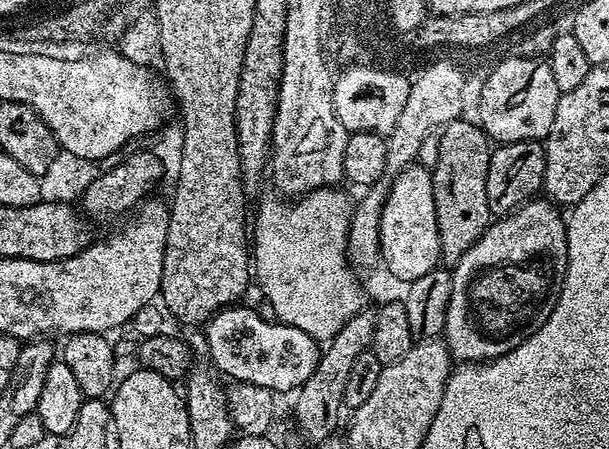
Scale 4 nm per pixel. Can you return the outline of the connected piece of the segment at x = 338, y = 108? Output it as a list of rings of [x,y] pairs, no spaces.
[[[355,63],[335,75],[333,109],[349,132],[375,132],[386,136],[397,125],[405,101],[409,101],[411,79],[406,74],[391,72],[386,66],[374,67],[371,63]]]

